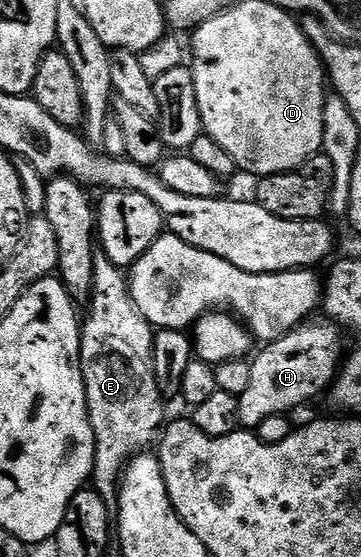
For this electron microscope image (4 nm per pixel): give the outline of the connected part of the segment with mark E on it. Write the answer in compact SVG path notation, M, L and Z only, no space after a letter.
M105 255L94 257L95 274L93 295L88 300L90 317L85 317L82 330L82 377L86 387L86 405L94 431L94 470L92 488L103 500L117 501L122 473L131 459L145 453L146 448L159 439L164 428L162 403L164 397L158 389L158 375L154 373L155 329L140 314L130 293L128 276Z

